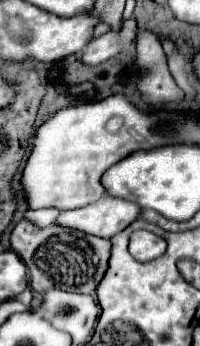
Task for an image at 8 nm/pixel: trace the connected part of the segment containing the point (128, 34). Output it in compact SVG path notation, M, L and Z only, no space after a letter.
M131 18L131 20L125 20L121 32L107 32L107 34L99 36L95 42L91 42L91 44L85 48L81 62L83 62L85 66L97 66L97 64L109 60L111 56L119 54L119 50L121 50L125 44L131 44L131 42L133 42L135 30L137 30L135 24L137 24L135 18Z

